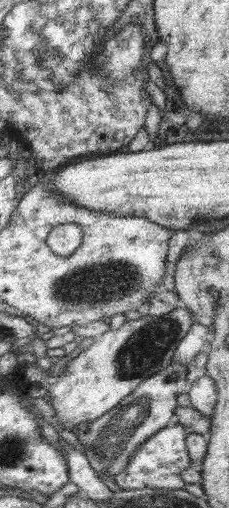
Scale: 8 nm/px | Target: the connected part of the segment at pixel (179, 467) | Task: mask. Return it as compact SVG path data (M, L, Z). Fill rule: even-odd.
M177 423L166 427L152 438L140 445L138 451L133 454L127 468L113 476L116 485L121 489L138 490L140 488L162 488L163 490L184 489L186 482L182 480L182 472L191 467L191 456L187 450L187 428Z

